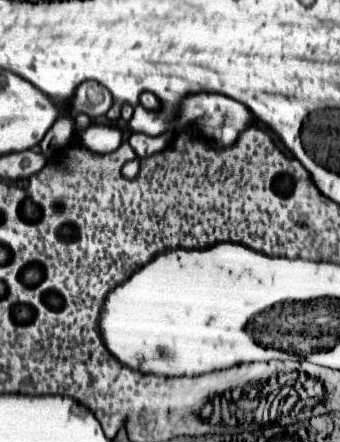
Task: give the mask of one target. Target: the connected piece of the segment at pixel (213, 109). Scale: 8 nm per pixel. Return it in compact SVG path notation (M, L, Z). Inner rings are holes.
M192 94L188 98L182 100L182 104L178 106L178 124L176 124L176 130L180 130L182 126L194 126L198 130L204 130L204 132L210 132L214 134L214 142L220 146L220 148L230 148L236 144L236 140L240 138L240 134L254 124L254 116L248 108L244 108L244 104L228 98L228 96L222 96L222 94Z

